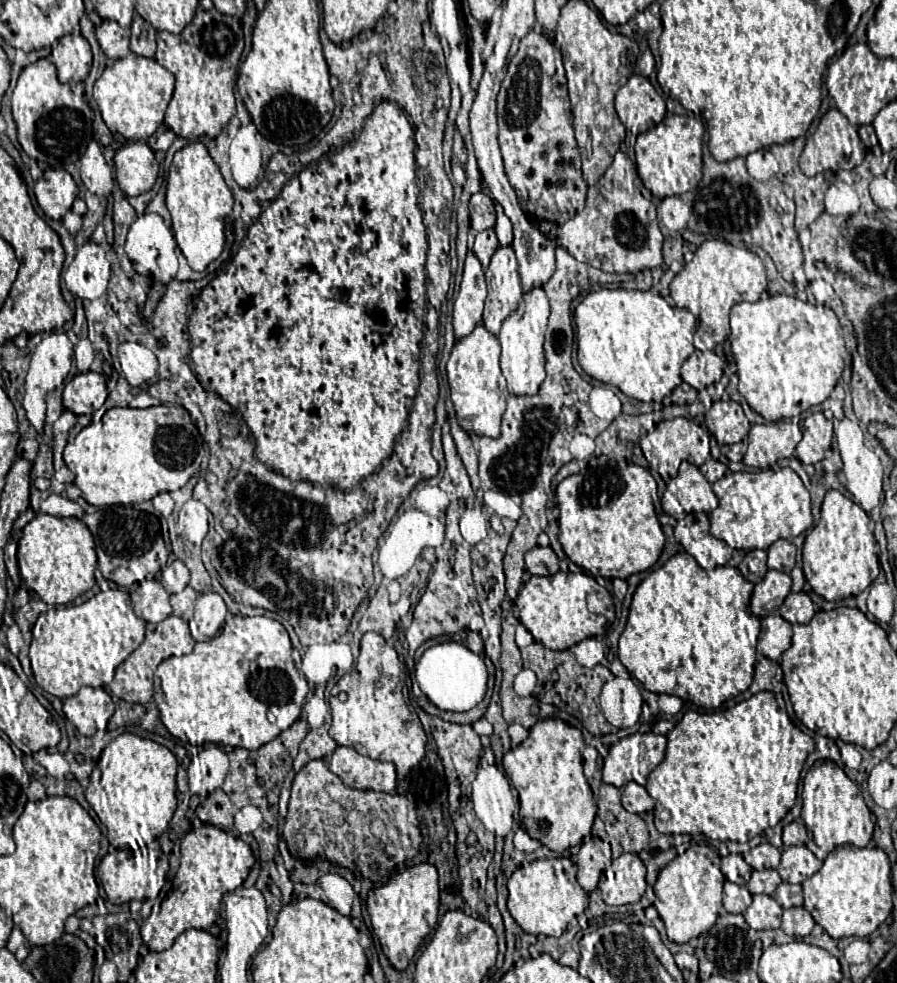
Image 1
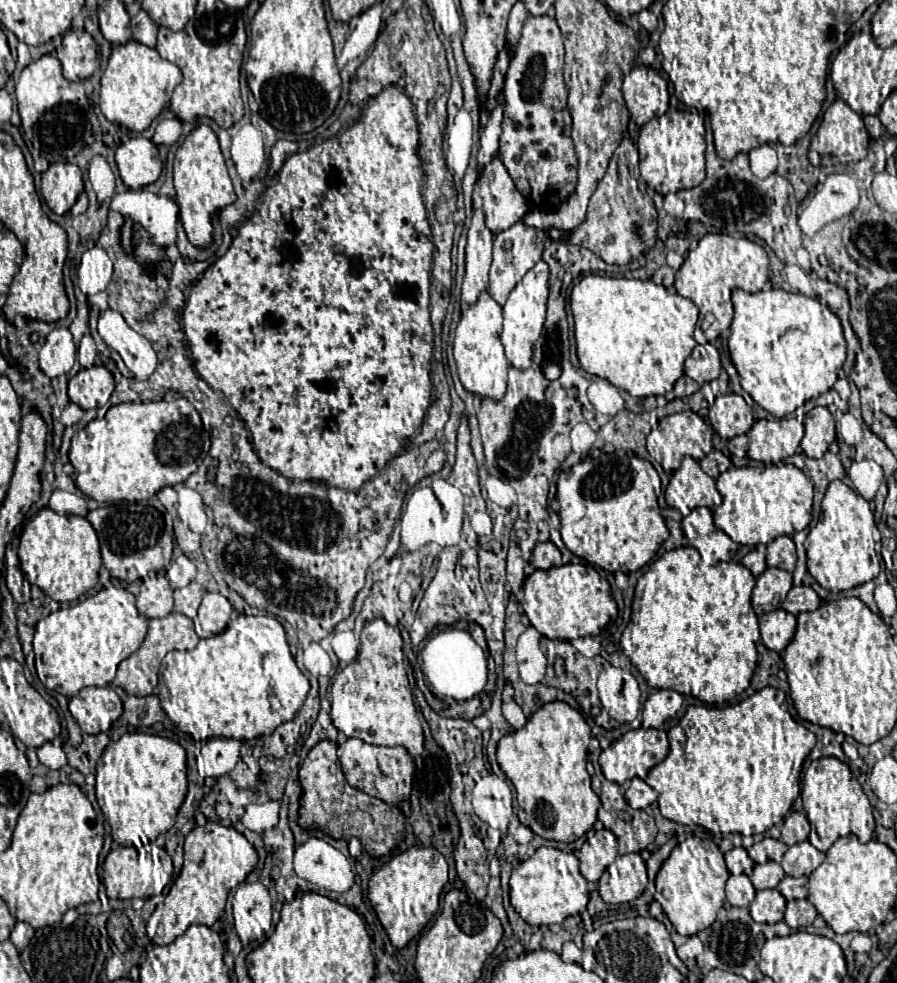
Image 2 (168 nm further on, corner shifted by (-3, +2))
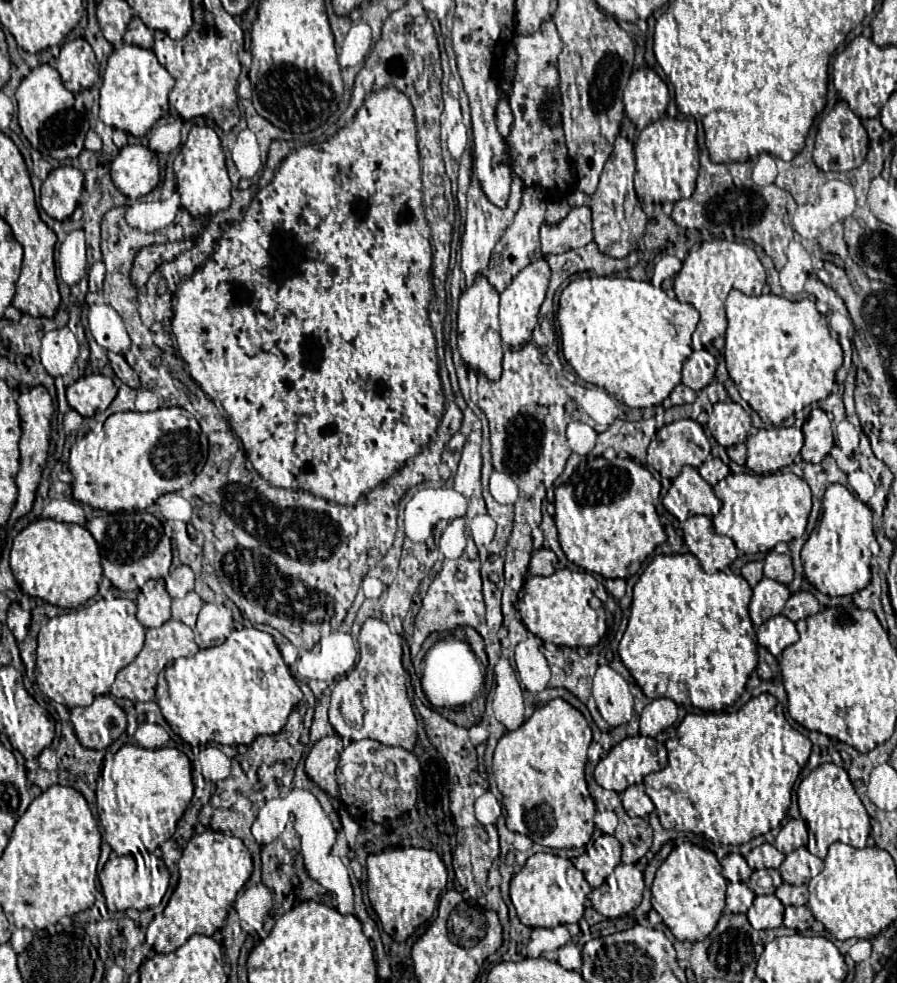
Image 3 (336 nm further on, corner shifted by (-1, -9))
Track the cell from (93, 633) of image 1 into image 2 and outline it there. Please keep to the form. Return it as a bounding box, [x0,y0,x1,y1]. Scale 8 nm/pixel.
[33,589,147,697]

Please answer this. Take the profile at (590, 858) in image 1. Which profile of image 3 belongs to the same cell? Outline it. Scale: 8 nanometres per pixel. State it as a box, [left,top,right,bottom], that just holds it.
[575,834,621,888]

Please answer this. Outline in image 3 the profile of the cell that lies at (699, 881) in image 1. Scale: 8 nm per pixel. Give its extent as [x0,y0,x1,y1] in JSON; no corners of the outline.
[651,842,727,942]

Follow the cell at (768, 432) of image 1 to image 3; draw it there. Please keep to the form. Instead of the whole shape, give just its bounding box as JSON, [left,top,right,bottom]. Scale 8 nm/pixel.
[747,426,803,474]

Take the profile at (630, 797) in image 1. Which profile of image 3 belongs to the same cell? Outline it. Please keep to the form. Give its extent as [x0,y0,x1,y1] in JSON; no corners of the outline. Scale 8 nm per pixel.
[623,786,653,818]

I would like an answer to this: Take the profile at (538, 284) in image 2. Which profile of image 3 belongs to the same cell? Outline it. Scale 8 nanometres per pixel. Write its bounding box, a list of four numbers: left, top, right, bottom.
[499,256,549,348]

